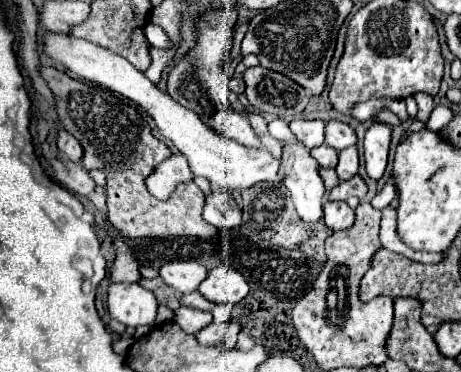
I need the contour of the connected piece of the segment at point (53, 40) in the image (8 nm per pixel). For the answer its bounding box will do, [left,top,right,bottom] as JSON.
[46,34,282,190]

